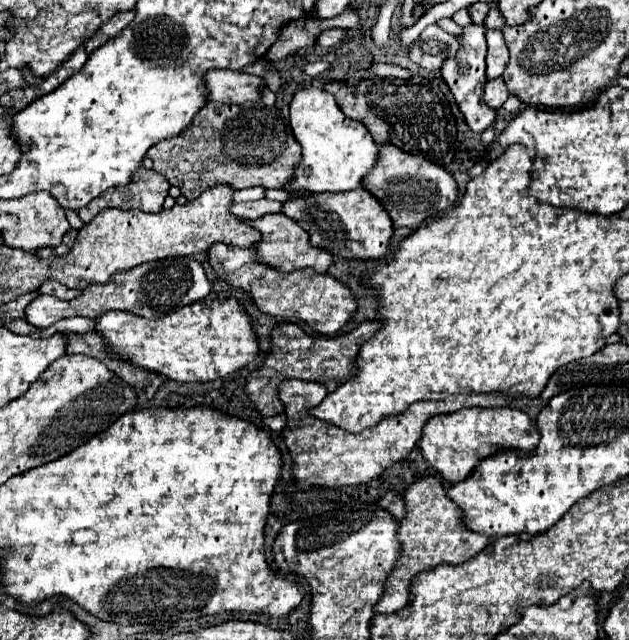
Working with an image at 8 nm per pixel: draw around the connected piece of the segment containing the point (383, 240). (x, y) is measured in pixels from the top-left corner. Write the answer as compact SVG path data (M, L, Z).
M365 189L349 193L311 193L307 197L293 197L285 203L283 213L297 221L309 235L315 247L327 249L337 257L347 259L387 259L393 237L393 221L381 209L377 197Z

